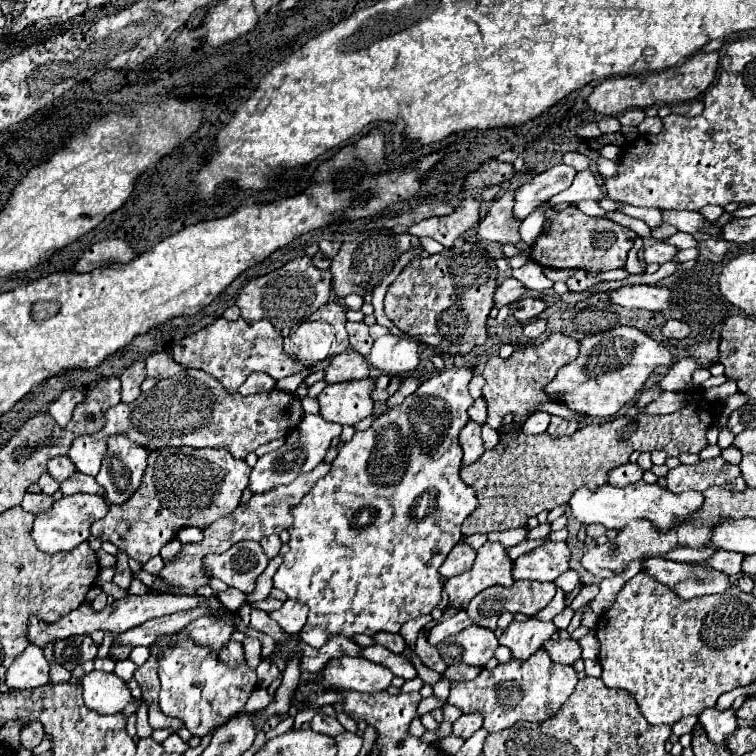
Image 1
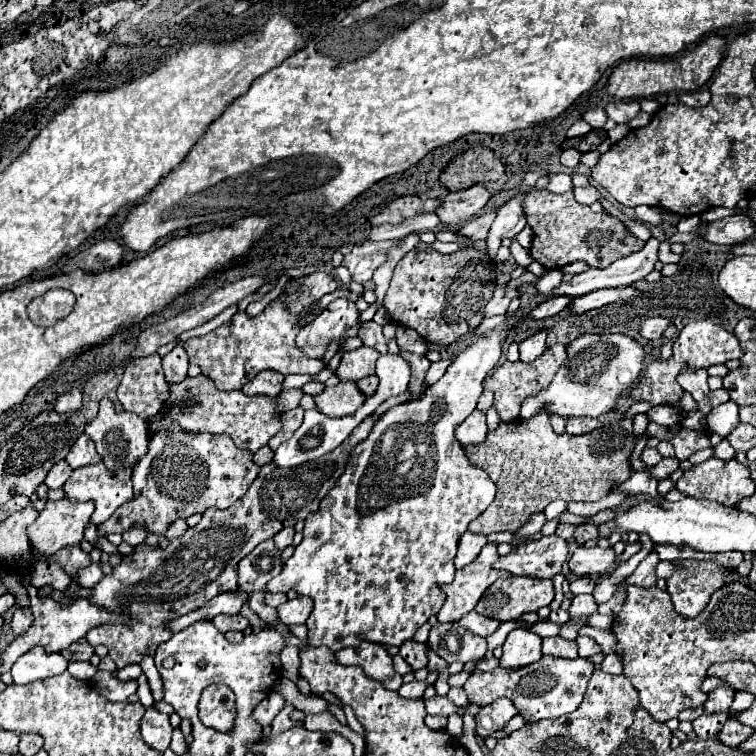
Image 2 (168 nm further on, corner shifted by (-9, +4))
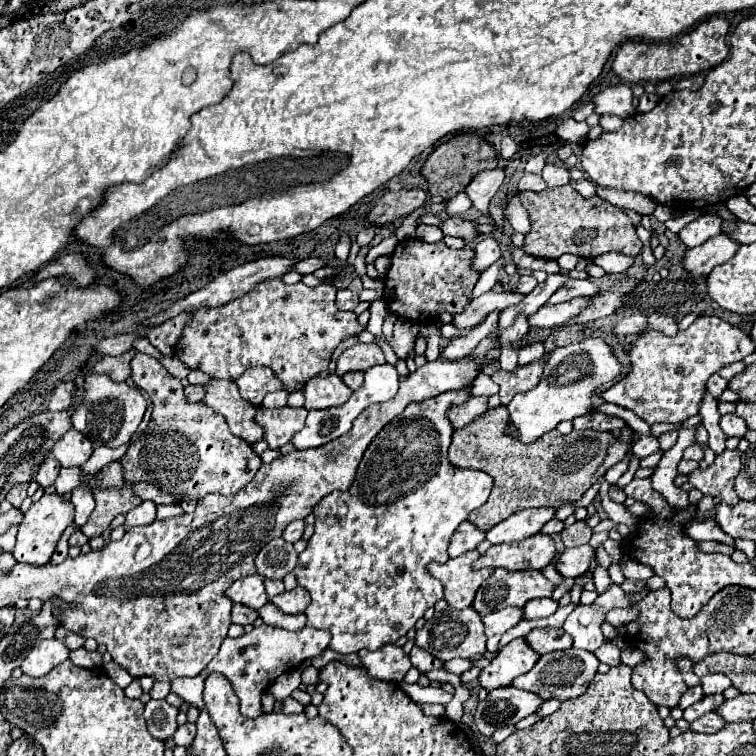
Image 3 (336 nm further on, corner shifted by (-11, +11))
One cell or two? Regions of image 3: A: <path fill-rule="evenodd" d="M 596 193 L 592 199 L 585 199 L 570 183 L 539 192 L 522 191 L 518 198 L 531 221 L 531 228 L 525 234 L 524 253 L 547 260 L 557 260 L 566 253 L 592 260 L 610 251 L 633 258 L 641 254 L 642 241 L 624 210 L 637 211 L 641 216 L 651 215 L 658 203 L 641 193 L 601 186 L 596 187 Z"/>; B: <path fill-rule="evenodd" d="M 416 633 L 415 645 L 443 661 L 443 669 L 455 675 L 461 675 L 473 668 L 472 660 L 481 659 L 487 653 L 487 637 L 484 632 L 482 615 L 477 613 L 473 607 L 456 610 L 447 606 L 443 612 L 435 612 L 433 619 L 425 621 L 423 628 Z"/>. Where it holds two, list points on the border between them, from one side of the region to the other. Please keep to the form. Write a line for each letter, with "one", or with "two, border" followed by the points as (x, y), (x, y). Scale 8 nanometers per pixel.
A: two, border (597, 196), (611, 202), (624, 209)
B: two, border (471, 660), (458, 656), (443, 662)

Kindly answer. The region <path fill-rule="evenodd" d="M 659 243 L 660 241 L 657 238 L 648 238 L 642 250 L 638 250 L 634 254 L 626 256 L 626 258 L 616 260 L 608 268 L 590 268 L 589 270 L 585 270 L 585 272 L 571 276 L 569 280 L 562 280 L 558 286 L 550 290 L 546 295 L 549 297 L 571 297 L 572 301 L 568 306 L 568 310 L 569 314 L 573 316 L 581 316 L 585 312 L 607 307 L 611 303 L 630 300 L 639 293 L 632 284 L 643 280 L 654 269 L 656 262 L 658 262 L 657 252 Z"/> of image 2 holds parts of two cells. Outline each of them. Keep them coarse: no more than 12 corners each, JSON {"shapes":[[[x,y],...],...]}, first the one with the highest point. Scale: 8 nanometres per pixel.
{"shapes":[[[657,238],[608,268],[562,280],[546,295],[575,299],[594,290],[632,286],[658,262]],[[633,285],[594,290],[572,299],[569,314],[607,307],[630,300]]]}

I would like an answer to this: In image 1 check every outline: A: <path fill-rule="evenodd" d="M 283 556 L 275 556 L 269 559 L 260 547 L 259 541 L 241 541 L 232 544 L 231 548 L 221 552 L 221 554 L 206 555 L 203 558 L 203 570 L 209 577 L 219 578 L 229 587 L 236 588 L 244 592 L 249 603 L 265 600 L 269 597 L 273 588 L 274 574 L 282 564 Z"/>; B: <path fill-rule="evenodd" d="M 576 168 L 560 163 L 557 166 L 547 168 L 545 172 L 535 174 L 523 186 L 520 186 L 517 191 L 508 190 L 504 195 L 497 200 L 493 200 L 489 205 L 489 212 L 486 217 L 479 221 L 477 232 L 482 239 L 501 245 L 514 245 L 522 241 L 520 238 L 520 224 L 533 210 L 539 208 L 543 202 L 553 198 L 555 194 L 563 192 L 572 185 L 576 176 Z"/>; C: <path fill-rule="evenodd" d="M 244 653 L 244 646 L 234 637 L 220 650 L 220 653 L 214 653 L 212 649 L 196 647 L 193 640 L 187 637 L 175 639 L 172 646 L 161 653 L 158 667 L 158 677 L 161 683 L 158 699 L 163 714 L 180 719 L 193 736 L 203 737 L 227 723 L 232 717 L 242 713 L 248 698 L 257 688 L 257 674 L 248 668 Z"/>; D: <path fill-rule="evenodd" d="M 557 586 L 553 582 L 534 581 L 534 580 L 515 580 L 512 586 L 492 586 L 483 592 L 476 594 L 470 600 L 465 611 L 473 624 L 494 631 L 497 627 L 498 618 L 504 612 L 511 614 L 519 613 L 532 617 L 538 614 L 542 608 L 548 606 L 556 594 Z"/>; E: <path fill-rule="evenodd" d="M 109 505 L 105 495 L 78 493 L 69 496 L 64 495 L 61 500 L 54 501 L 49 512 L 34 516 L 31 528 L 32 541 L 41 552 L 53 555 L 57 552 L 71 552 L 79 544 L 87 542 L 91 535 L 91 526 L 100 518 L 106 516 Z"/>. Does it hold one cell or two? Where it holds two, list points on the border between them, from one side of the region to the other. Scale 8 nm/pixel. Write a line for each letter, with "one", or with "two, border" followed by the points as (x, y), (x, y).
A: two, border (269, 559), (265, 568), (255, 578), (253, 589), (245, 593)
B: two, border (515, 191), (513, 193), (512, 215), (522, 220)
C: two, border (217, 653), (218, 658), (230, 667), (238, 667), (245, 663)
D: one
E: one

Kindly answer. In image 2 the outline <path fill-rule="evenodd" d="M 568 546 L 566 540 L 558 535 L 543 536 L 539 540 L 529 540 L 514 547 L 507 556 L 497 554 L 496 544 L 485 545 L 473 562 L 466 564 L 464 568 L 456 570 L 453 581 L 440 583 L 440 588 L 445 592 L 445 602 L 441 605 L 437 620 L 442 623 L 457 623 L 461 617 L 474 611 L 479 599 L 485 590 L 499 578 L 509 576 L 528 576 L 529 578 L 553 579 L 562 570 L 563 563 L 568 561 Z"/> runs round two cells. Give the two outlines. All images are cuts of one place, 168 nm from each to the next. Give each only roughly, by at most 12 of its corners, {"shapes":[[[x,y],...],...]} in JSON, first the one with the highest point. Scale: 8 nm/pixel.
{"shapes":[[[543,536],[514,547],[493,569],[553,579],[568,561],[566,540]],[[496,544],[456,570],[437,620],[457,623],[507,571],[493,569]]]}

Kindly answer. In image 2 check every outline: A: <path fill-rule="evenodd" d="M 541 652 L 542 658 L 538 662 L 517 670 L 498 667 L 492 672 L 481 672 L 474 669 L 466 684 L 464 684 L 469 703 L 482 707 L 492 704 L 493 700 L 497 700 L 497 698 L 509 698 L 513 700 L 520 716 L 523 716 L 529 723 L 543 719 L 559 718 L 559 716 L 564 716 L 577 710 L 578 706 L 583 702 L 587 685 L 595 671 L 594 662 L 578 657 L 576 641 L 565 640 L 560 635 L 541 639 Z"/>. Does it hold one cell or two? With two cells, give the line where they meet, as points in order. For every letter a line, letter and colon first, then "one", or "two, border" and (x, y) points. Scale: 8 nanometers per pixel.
A: two, border (542, 655), (548, 654), (568, 658), (577, 657)

